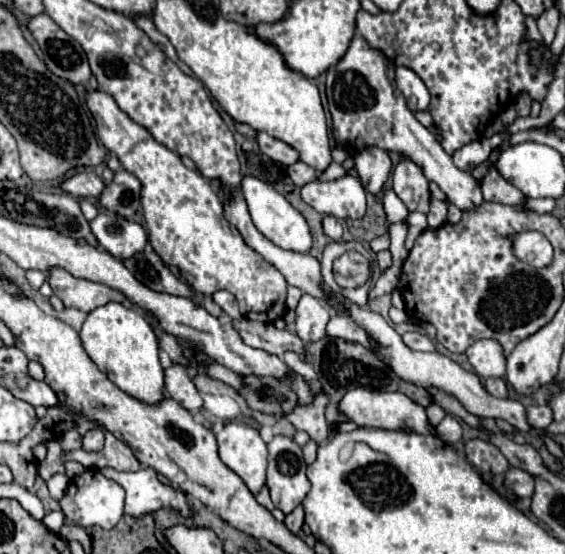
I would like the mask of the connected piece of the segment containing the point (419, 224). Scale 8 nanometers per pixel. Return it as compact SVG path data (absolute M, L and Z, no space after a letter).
M414 211L407 218L408 234L405 240L405 248L410 251L414 246L415 239L428 228L426 215Z

